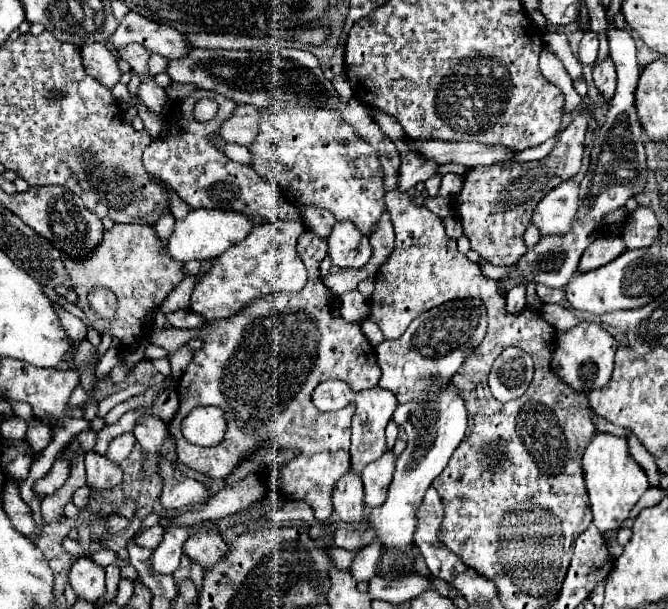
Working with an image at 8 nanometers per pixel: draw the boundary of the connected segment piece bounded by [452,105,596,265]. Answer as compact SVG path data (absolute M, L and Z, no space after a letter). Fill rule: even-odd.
M586 105L580 109L580 115L558 135L558 145L550 151L548 157L530 163L504 163L468 169L464 175L464 187L454 197L452 205L456 207L464 235L470 239L474 251L482 255L492 265L514 265L526 253L522 235L530 225L532 211L536 203L546 195L546 191L558 187L562 181L572 179L582 165L584 137L588 133L588 123L594 119L596 109Z

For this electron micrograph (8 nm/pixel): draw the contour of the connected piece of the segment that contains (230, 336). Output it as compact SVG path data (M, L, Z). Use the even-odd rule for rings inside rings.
M304 231L298 239L298 255L304 261L308 269L308 283L302 291L298 293L276 293L268 297L260 297L250 301L238 315L230 319L216 319L214 323L208 323L206 327L200 329L160 329L150 335L152 343L158 343L164 347L168 353L176 351L190 339L200 337L202 339L202 349L198 349L186 367L184 375L178 381L178 399L180 399L180 409L174 415L174 419L168 423L170 433L176 439L176 455L178 459L188 465L190 469L210 477L212 481L224 481L238 465L242 459L248 455L254 455L256 451L264 447L282 447L282 449L296 449L298 455L294 455L290 461L284 465L284 487L280 493L286 499L302 499L306 501L320 523L328 523L332 515L332 493L342 475L350 471L350 421L354 415L354 403L346 405L340 411L318 411L312 403L312 391L318 383L326 379L342 379L348 383L352 391L362 391L378 385L380 379L380 367L376 363L374 347L370 341L364 337L360 331L358 323L346 323L340 315L340 303L338 297L326 289L326 285L320 279L318 265L326 257L326 239L314 235L312 231ZM200 405L216 405L224 411L226 417L226 435L224 439L214 445L214 447L200 447L190 441L186 441L180 433L180 423L182 419Z

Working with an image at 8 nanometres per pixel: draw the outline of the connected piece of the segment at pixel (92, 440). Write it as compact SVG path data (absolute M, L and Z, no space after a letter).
M86 429L78 435L78 441L82 443L84 451L90 451L96 445L96 435L98 435L98 431L92 431L92 429Z

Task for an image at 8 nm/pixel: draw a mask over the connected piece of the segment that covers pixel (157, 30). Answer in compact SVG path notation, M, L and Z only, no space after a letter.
M128 13L120 19L118 29L112 35L114 47L120 49L128 43L140 43L146 49L160 53L166 59L184 57L190 45L184 41L184 35L168 25L158 25L138 13Z

